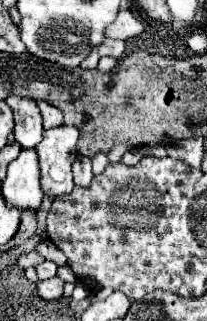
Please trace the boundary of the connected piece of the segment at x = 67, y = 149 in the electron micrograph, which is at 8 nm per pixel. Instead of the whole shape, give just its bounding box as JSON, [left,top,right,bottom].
[36,126,78,196]

